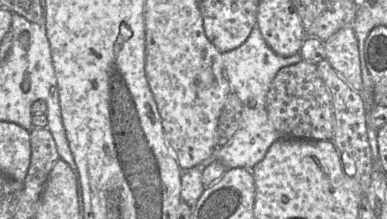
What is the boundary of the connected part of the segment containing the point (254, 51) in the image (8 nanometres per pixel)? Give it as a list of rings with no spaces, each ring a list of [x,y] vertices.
[[[257,26],[247,40],[238,48],[222,53],[225,76],[234,92],[242,102],[239,127],[230,141],[218,147],[215,157],[227,168],[242,167],[252,170],[266,155],[270,146],[281,138],[268,117],[266,98],[270,85],[281,68],[296,64],[302,60],[300,53],[289,57],[276,54],[264,40]]]

